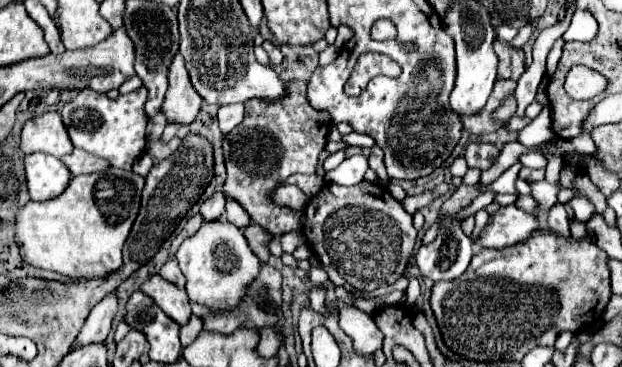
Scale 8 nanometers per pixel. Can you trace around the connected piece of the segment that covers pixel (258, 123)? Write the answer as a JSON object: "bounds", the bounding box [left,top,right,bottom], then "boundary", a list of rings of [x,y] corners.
{"bounds":[222,81,330,235],"boundary":[[[288,81],[288,95],[284,95],[284,99],[280,99],[280,103],[264,103],[264,99],[250,99],[246,103],[246,113],[244,113],[244,121],[234,127],[230,133],[224,135],[222,141],[222,151],[224,151],[224,159],[226,159],[226,181],[224,181],[224,193],[226,197],[232,197],[234,201],[238,201],[244,211],[252,217],[254,223],[258,223],[260,227],[264,227],[266,231],[274,233],[274,235],[284,235],[290,231],[300,231],[302,229],[302,219],[304,213],[302,211],[294,211],[290,207],[278,207],[276,203],[272,203],[270,193],[274,193],[274,189],[284,183],[290,175],[294,173],[314,173],[316,163],[320,153],[324,151],[326,145],[326,137],[330,133],[330,115],[316,111],[308,97],[306,97],[306,89],[308,89],[308,81]]]}

